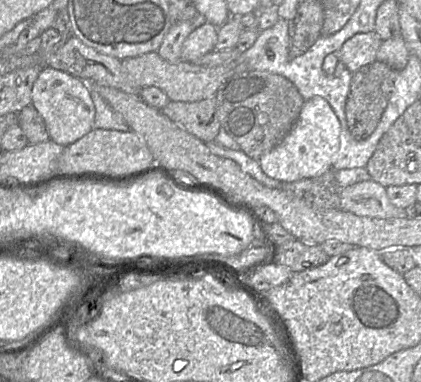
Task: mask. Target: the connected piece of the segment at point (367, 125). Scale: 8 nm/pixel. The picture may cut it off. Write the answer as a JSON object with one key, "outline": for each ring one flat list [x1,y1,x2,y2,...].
{"outline":[[374,61,352,73,345,115,350,134,356,140,368,138,376,129,393,91,398,71,381,61]]}

